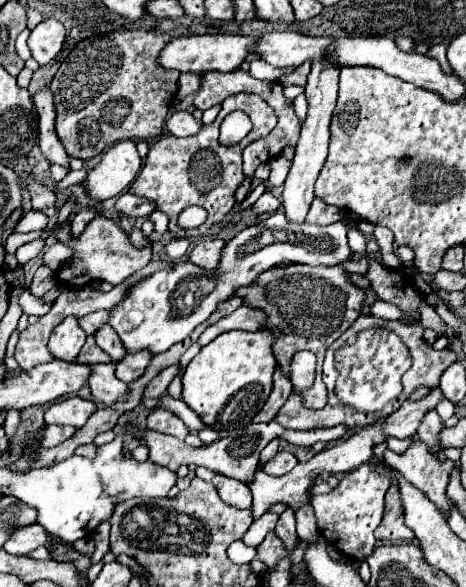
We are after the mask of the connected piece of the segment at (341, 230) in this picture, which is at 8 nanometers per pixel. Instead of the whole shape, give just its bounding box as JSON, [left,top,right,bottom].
[109,211,353,355]

